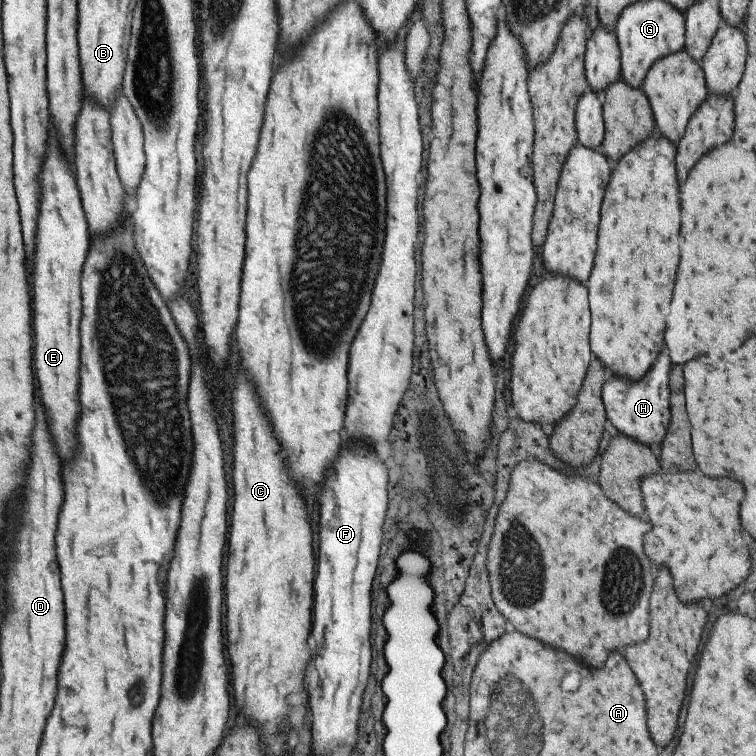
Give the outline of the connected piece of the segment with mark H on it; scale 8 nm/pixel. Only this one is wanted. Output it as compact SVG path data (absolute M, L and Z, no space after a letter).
M663 346L663 352L655 360L653 368L638 381L624 381L620 377L611 378L607 384L603 384L603 390L601 390L604 413L606 419L611 422L611 426L619 435L641 443L654 451L659 449L670 419L670 390L667 378L669 366L671 364L667 358L667 350Z

